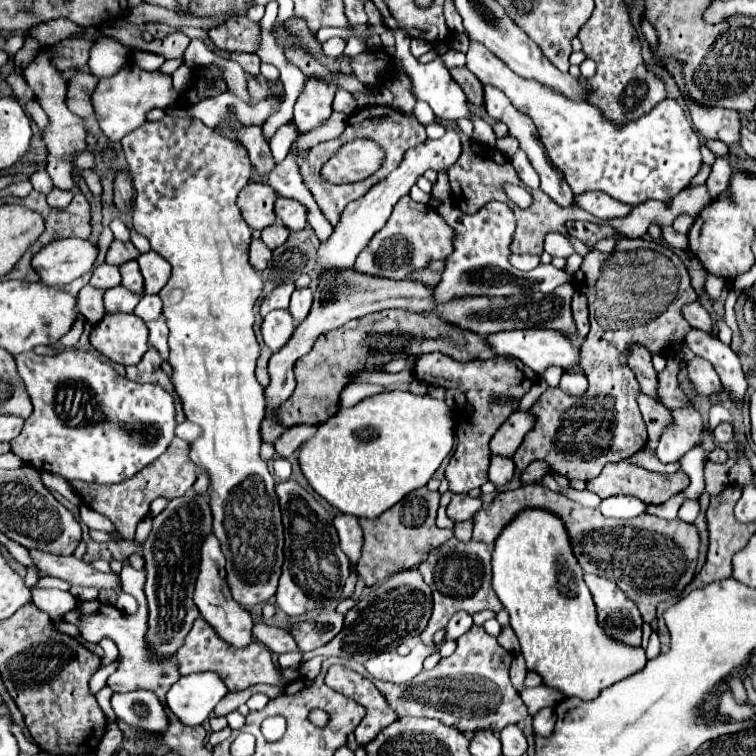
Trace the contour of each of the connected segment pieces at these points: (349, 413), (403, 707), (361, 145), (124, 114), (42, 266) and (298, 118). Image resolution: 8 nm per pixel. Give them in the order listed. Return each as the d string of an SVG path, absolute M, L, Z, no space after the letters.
M382 392L364 398L352 408L340 408L328 422L320 424L316 434L304 442L298 454L300 470L312 490L342 514L356 518L378 518L412 490L426 486L442 460L454 446L454 420L446 402L410 392Z
M472 626L456 644L458 648L452 656L442 658L432 670L422 670L410 682L392 684L376 678L372 682L400 718L436 718L460 732L492 730L494 734L508 724L522 722L528 716L528 710L508 676L512 654L506 652L494 636L486 634L482 626Z
M354 140L338 148L322 166L322 178L334 184L364 180L380 168L382 156L384 152L374 140Z
M130 62L116 76L98 80L92 102L94 102L94 112L100 122L102 132L110 140L118 142L128 132L142 126L146 120L146 114L152 108L168 108L172 102L178 100L178 96L180 94L174 90L170 76L164 76L160 72L146 72L146 70L138 68L134 62Z
M62 238L32 256L32 268L48 286L66 286L86 274L98 256L96 246L82 238Z
M314 76L306 78L304 90L294 106L294 122L300 132L310 132L330 118L336 90L338 86L328 80L318 80Z

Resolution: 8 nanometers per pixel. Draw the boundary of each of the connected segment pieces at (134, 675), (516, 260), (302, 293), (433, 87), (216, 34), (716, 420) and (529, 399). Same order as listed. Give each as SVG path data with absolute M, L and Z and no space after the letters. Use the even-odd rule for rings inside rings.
M124 564L122 572L120 572L120 578L124 580L124 588L126 592L130 592L136 602L138 602L138 610L136 614L124 614L124 612L86 612L84 610L84 602L78 602L76 608L66 614L66 622L72 622L76 624L76 612L78 612L78 634L80 638L84 638L86 642L92 642L92 644L98 644L102 638L110 638L116 646L118 646L118 668L114 674L108 676L108 686L114 690L114 692L132 692L132 690L150 690L158 696L158 700L164 698L164 694L170 690L170 686L174 682L178 682L180 674L176 670L176 660L170 658L170 660L152 660L150 658L150 652L148 652L148 646L146 646L146 640L144 640L144 634L146 634L146 628L148 628L148 606L146 606L146 596L144 596L144 572L140 570L134 570L130 568L130 564Z
M511 254L509 261L511 265L522 271L530 271L540 264L540 257L534 255Z
M296 288L290 300L290 314L294 320L302 322L312 308L312 290L310 288Z
M396 28L392 30L394 38L396 38L396 58L402 60L402 66L404 66L404 72L408 74L408 78L412 80L412 92L418 100L424 100L430 104L430 108L434 110L434 114L442 120L458 120L458 118L470 118L470 108L468 108L468 102L466 102L466 96L462 92L462 88L452 80L448 68L442 64L442 54L448 50L446 44L436 44L434 50L436 50L436 58L430 62L430 64L420 64L414 60L414 56L410 54L410 36Z
M246 16L230 18L228 22L210 28L210 38L218 48L224 48L228 52L250 52L256 54L260 46L260 22L252 22Z
M716 402L710 408L710 430L714 430L716 424L722 424L722 422L732 422L732 414L720 402Z
M539 379L538 382L532 386L530 391L522 397L518 403L517 411L530 409L547 388L548 385L546 382L544 382L542 379Z

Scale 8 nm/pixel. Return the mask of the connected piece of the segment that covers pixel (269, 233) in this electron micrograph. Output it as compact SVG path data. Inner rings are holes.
M276 222L276 224L272 224L272 226L262 230L262 240L274 250L274 248L278 248L278 246L282 246L286 242L288 234L290 234L290 230L284 228L284 224Z

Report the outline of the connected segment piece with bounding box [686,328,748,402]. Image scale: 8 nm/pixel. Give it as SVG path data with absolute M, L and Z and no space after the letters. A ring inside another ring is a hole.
M692 328L686 334L686 344L696 356L706 358L718 372L724 388L734 396L736 402L742 402L746 392L746 378L742 374L742 366L738 356L732 352L730 346L722 344L718 338L710 336L708 332L700 332Z

